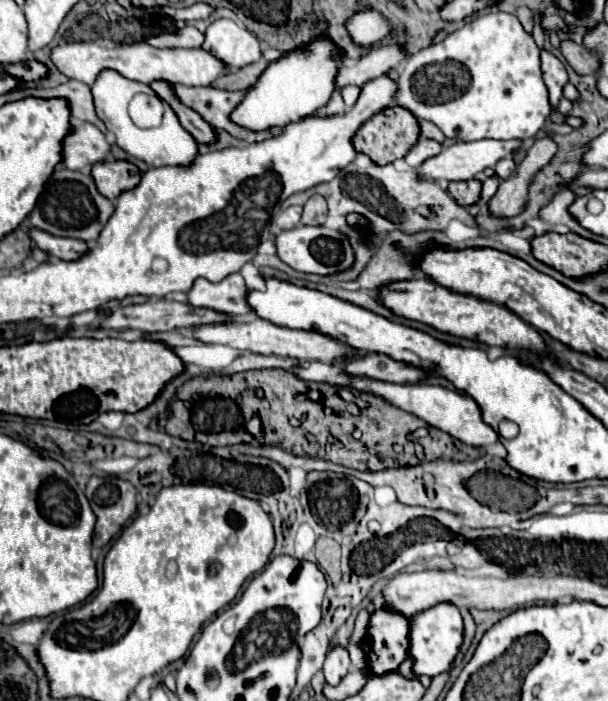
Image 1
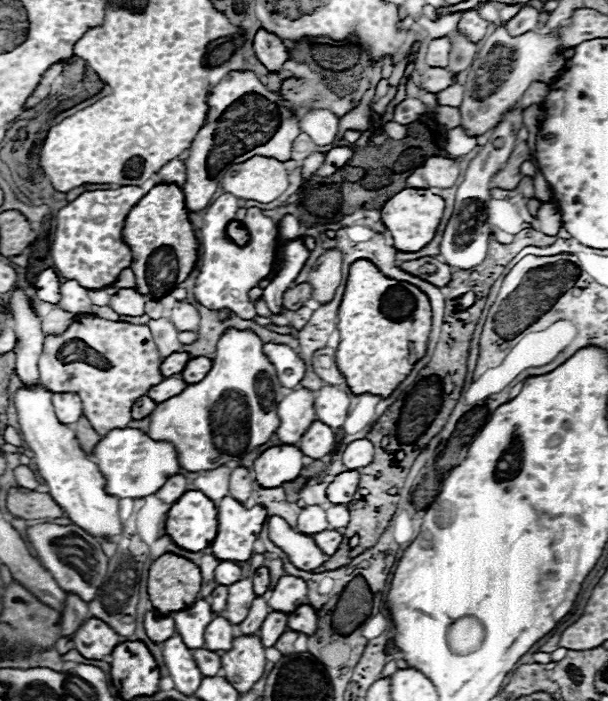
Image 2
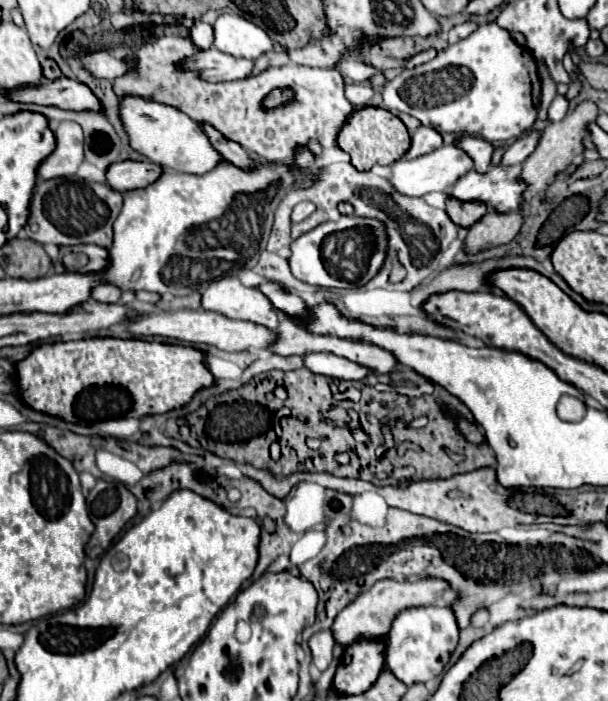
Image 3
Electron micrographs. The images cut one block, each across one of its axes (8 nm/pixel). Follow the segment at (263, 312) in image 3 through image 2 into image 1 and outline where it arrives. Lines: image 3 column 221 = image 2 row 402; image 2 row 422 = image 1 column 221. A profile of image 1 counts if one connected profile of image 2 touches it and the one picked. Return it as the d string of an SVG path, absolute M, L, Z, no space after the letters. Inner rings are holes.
M228 274L228 278L220 282L208 282L204 278L198 278L192 286L192 290L186 292L188 302L198 308L212 308L216 312L226 312L230 316L240 316L246 312L252 312L246 302L248 286L244 278L236 274Z

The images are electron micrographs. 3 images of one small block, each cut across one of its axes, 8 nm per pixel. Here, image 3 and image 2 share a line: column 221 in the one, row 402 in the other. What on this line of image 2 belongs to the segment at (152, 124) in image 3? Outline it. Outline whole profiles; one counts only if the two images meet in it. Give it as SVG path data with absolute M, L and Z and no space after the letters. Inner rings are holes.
M172 376L172 378L162 380L162 382L156 384L154 388L150 388L150 390L146 392L146 396L150 396L156 404L160 404L162 400L168 400L168 398L172 398L172 396L178 396L184 388L186 388L186 382L184 382L180 376Z

